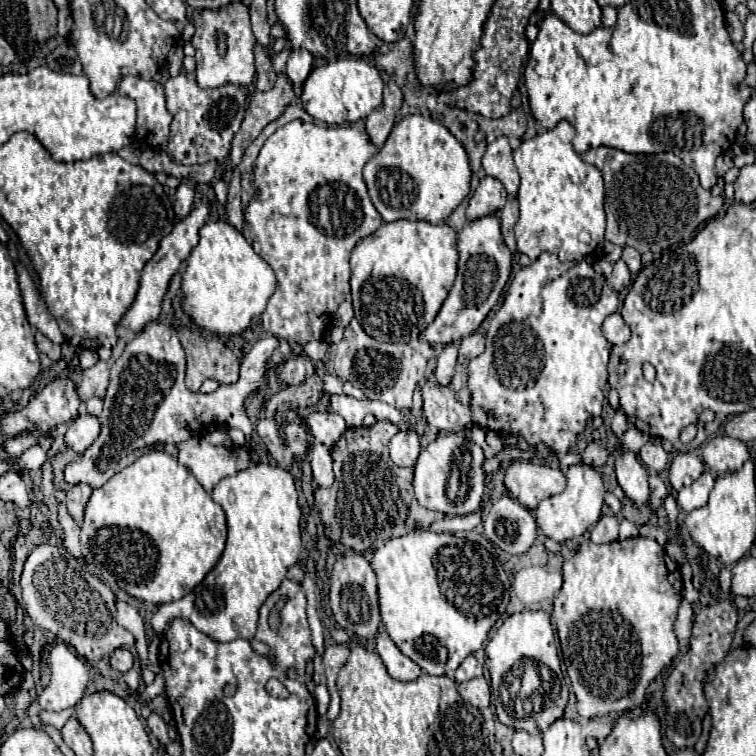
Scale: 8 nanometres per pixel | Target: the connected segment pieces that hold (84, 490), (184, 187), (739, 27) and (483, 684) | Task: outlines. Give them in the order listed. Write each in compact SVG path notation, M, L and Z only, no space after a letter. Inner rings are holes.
M79 483L79 485L73 485L69 491L67 491L67 511L69 515L81 523L83 521L83 509L91 497L91 487L87 483Z
M181 183L181 185L177 187L177 193L175 193L175 205L173 205L175 213L177 213L179 217L185 217L185 215L193 209L193 199L195 199L193 189L191 189L187 183Z
M726 12L725 19L731 39L734 42L741 42L744 36L743 23L734 12Z
M483 677L459 683L457 691L467 703L473 703L473 707L477 707L477 709L489 707L489 703L491 703L491 689Z

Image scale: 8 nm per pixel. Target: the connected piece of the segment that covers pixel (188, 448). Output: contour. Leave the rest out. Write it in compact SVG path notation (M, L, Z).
M189 439L179 445L179 463L187 467L209 493L223 477L235 475L235 449L215 447L205 439Z

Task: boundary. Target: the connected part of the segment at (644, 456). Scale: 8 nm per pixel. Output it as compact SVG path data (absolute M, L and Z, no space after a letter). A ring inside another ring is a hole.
M647 441L643 447L641 447L641 461L649 467L649 469L655 469L657 473L659 471L663 471L665 469L665 465L667 465L667 461L669 461L669 457L667 457L667 453L663 451L663 447L661 445L657 445L657 443L651 443L651 441Z

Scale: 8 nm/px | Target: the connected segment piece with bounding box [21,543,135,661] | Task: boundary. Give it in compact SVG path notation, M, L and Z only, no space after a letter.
M41 543L31 551L21 573L21 597L27 615L37 627L63 639L87 661L101 661L115 649L135 641L129 631L115 625L115 593L87 573L85 567L59 545Z

